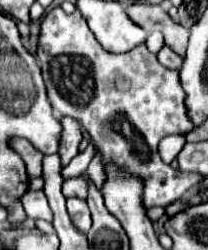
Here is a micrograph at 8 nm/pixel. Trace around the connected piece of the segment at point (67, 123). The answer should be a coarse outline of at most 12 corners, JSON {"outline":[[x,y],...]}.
{"outline":[[62,118],[58,154],[62,166],[80,152],[82,128],[72,118]]}

